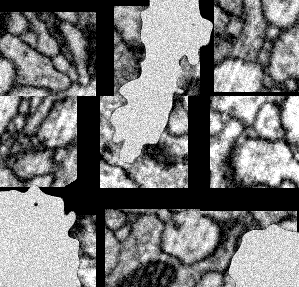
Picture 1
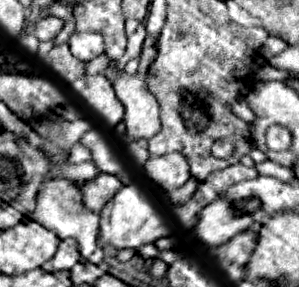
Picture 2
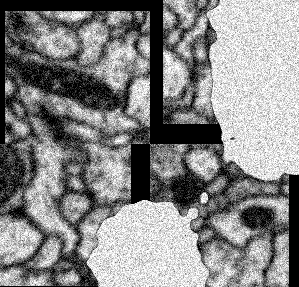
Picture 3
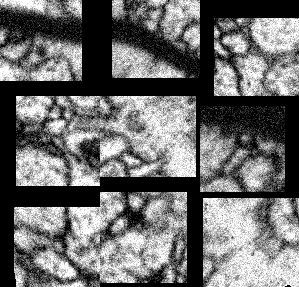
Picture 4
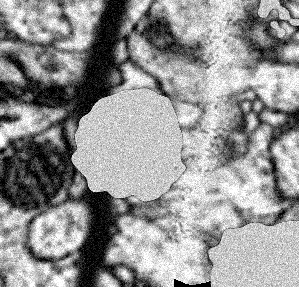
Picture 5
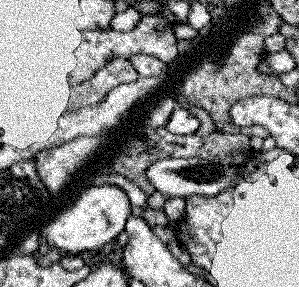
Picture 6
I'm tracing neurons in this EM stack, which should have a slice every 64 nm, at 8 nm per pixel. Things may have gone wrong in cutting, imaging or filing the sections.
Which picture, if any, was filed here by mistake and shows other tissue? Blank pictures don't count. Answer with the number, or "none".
none

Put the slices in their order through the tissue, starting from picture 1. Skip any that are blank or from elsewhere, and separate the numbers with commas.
1, 2, 3, 4, 5, 6

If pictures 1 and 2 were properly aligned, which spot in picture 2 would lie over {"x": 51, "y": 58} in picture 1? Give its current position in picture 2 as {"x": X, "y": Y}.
{"x": 129, "y": 20}

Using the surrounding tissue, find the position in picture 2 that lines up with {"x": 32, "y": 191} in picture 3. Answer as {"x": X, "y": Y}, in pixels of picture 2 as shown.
{"x": 41, "y": 192}

